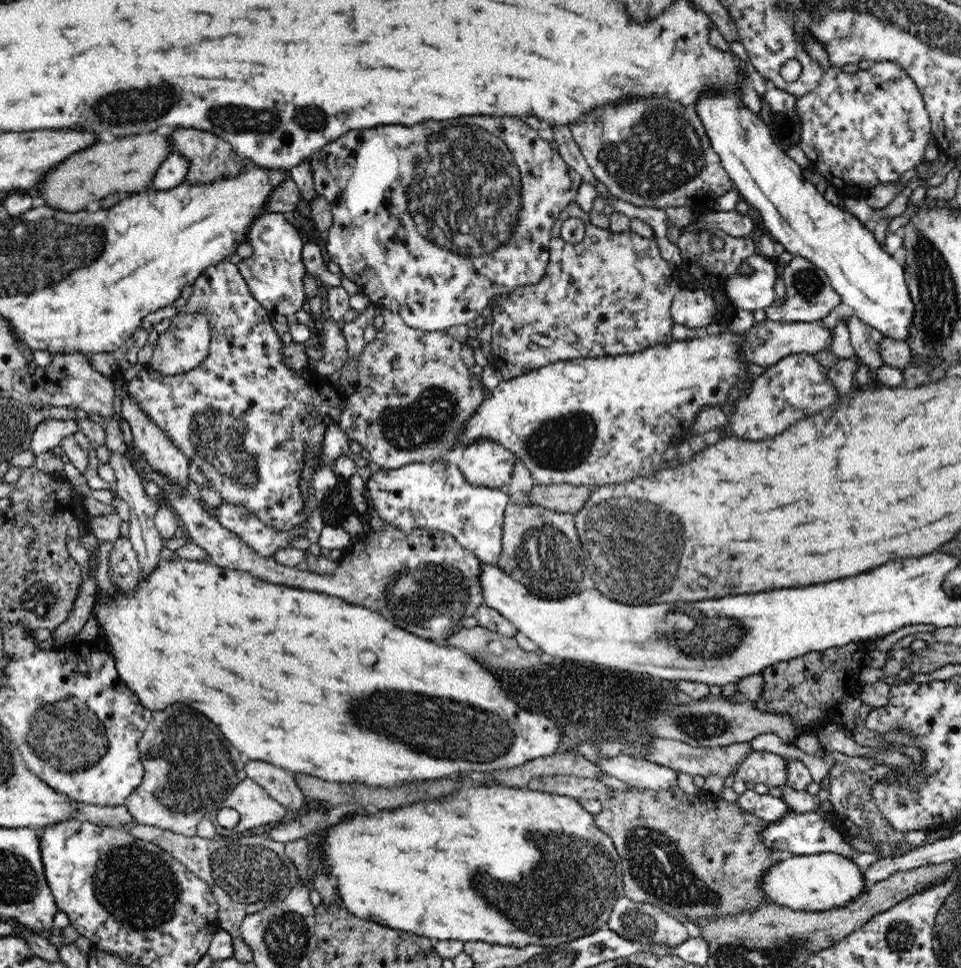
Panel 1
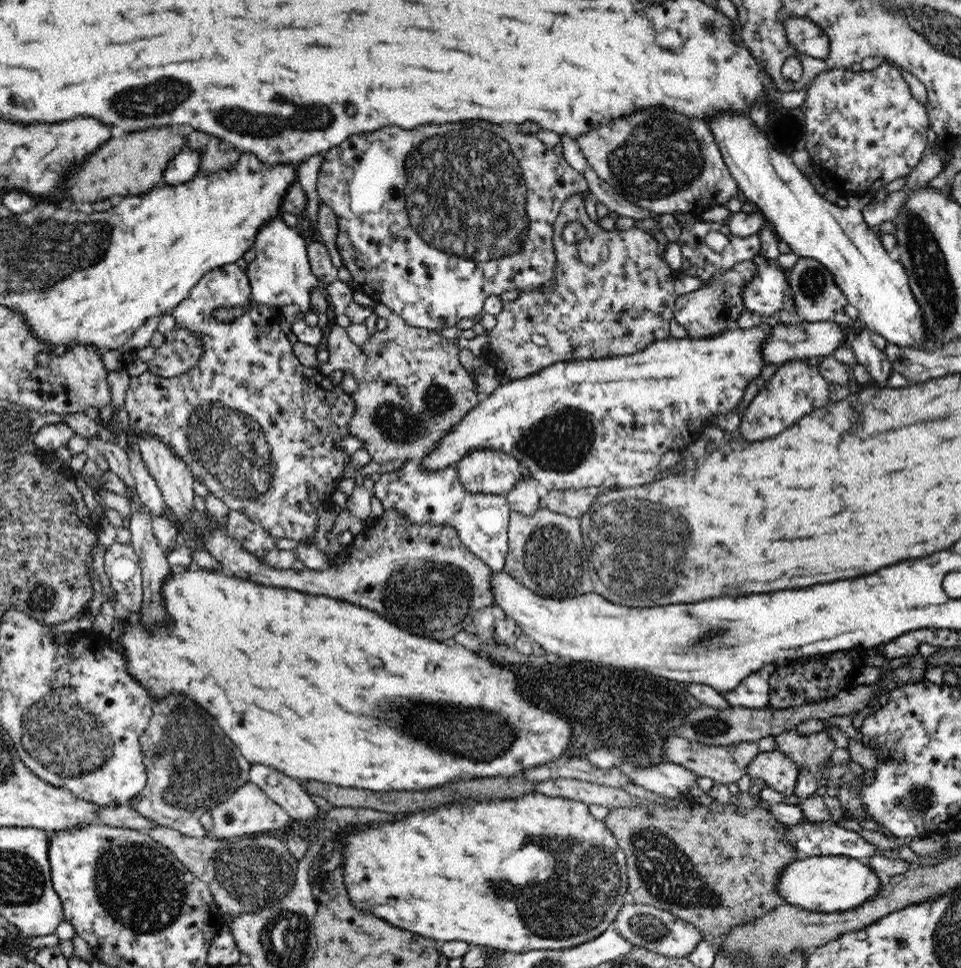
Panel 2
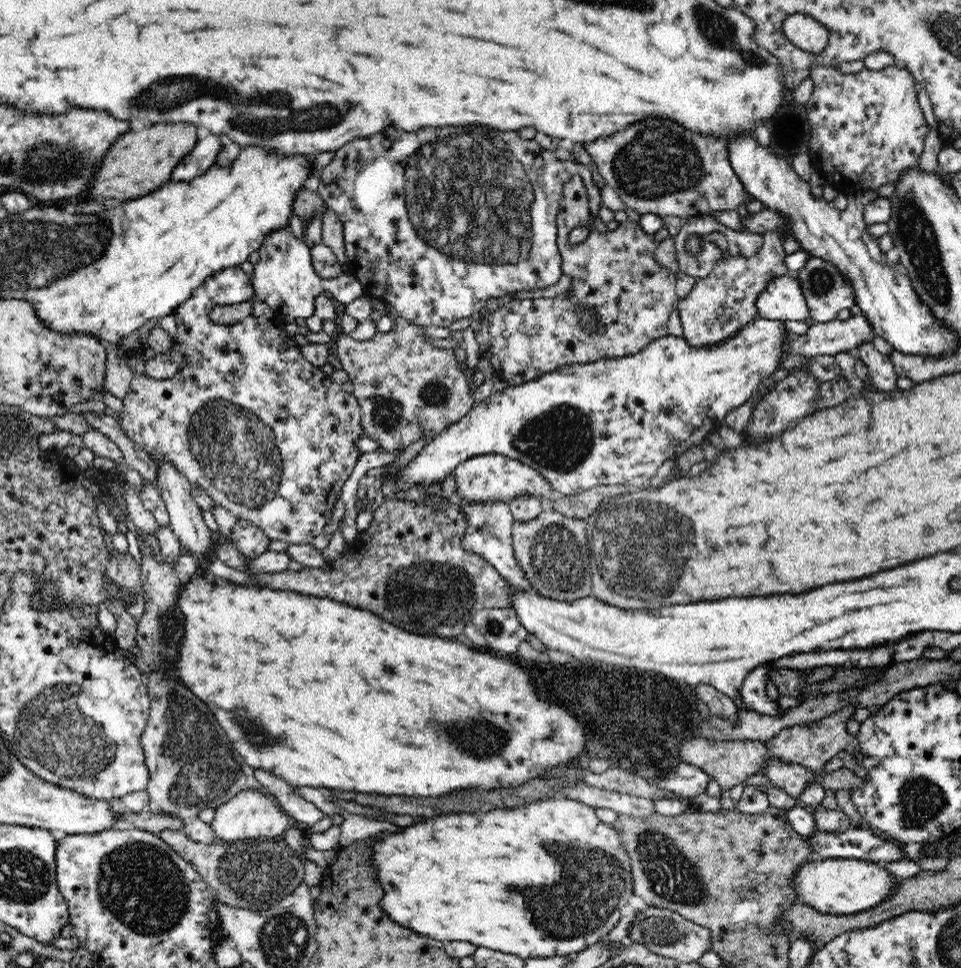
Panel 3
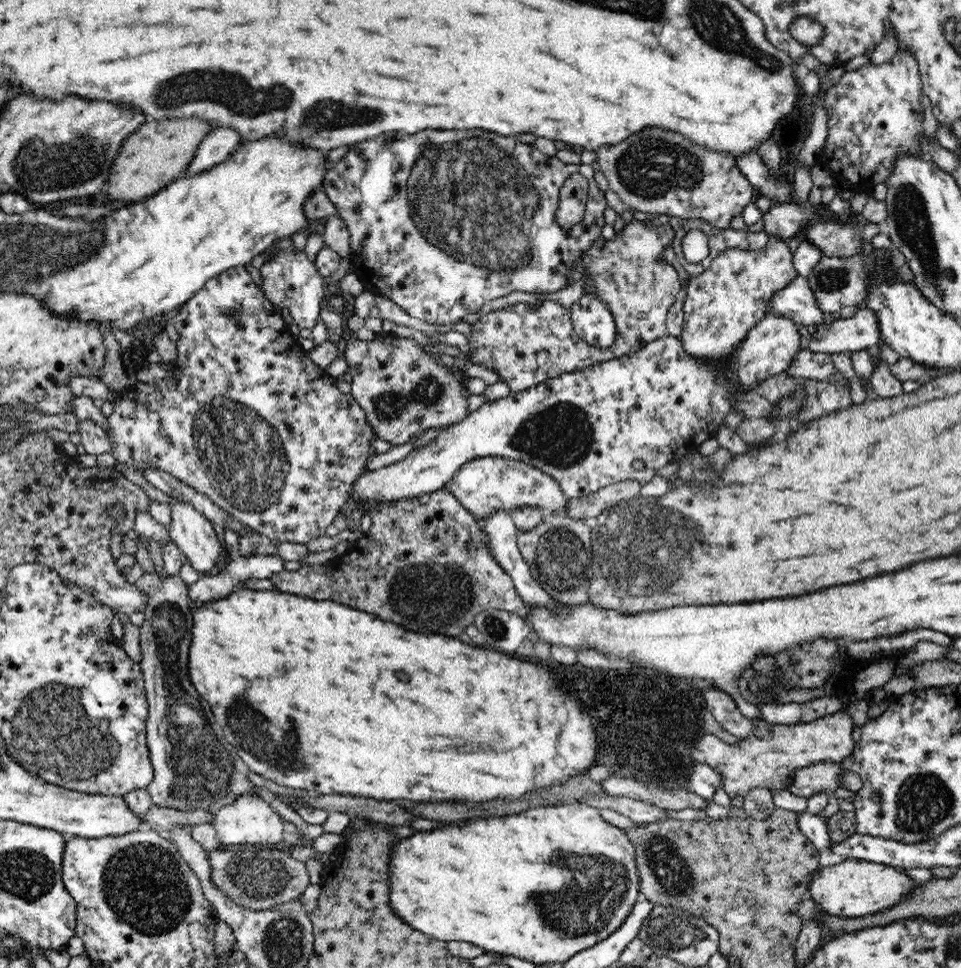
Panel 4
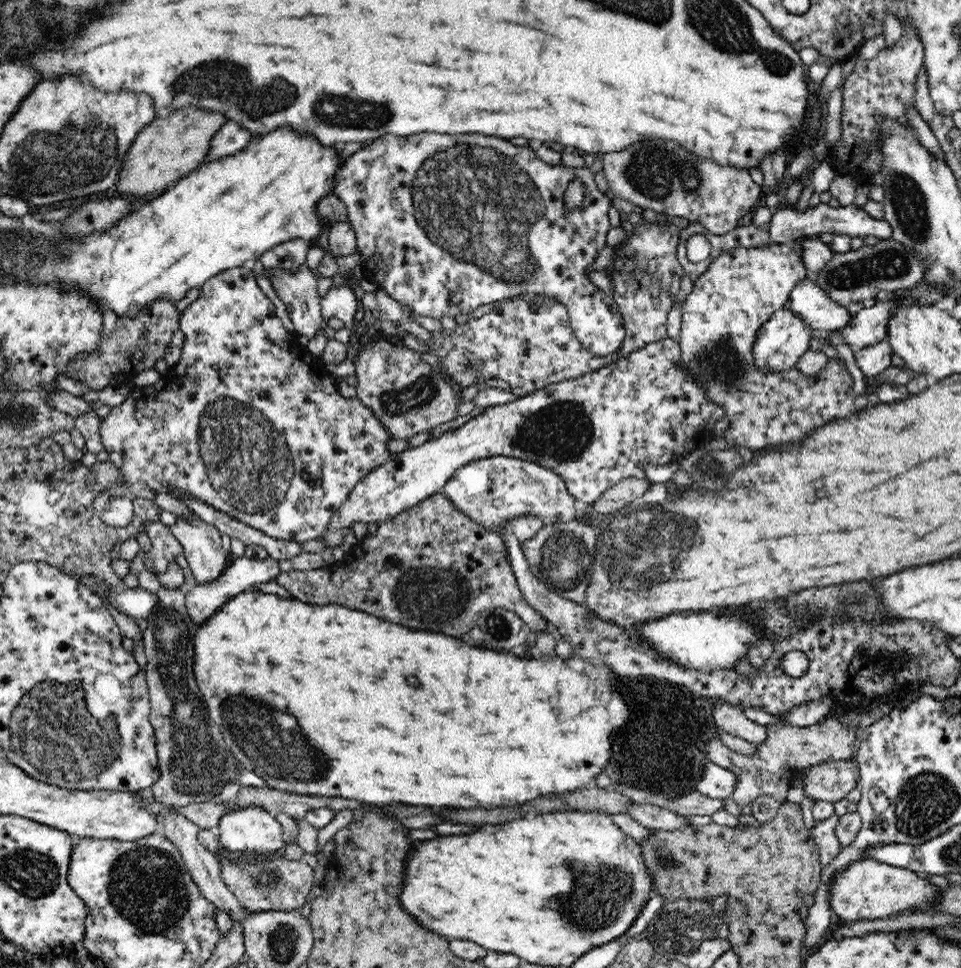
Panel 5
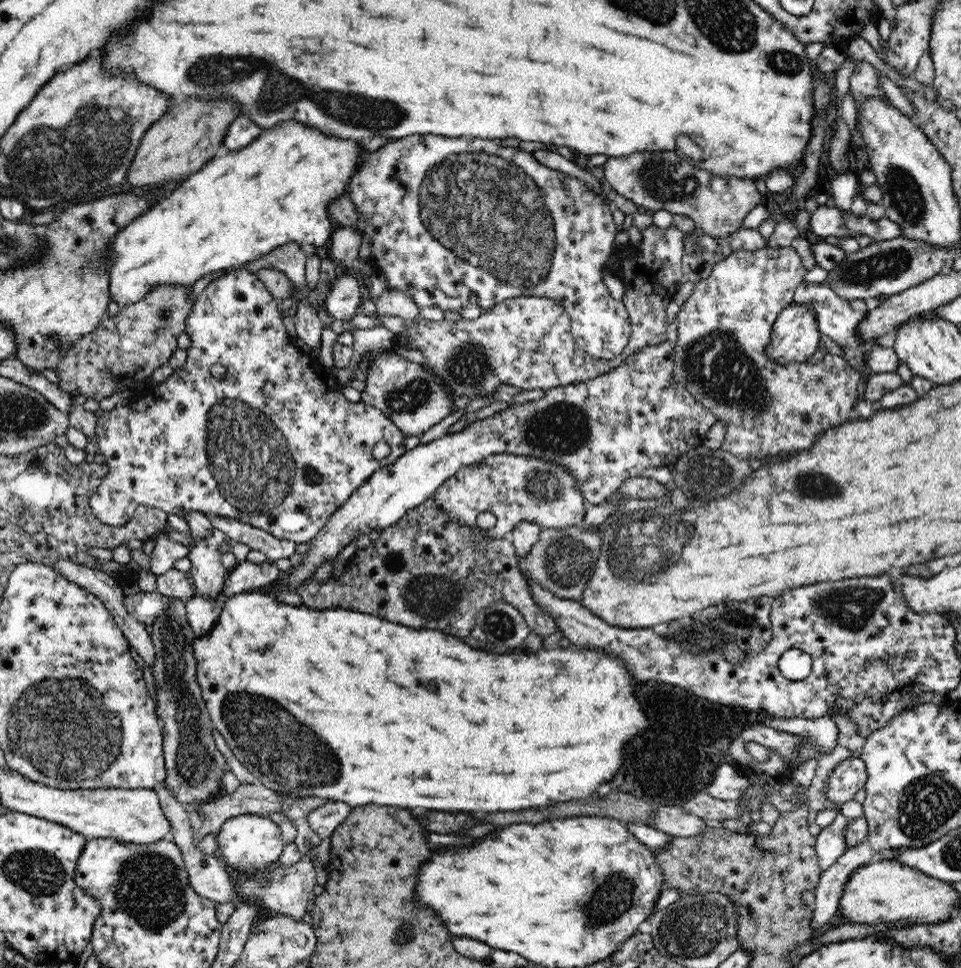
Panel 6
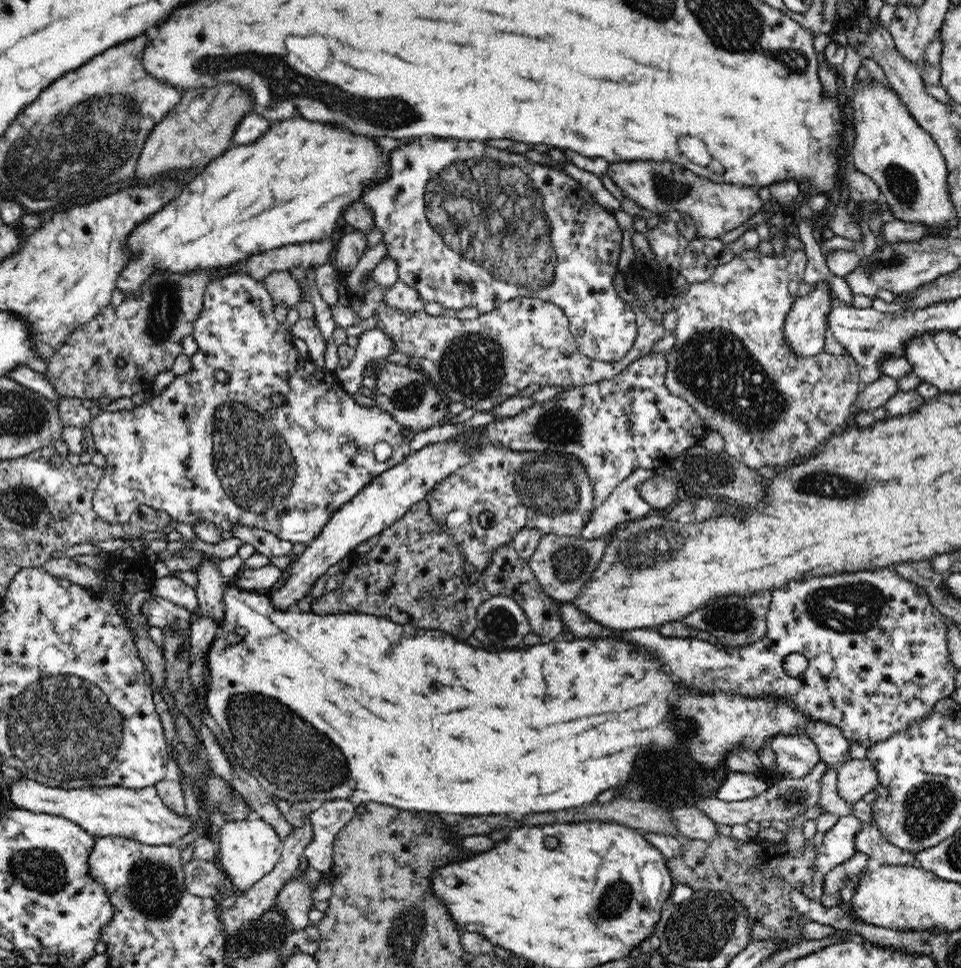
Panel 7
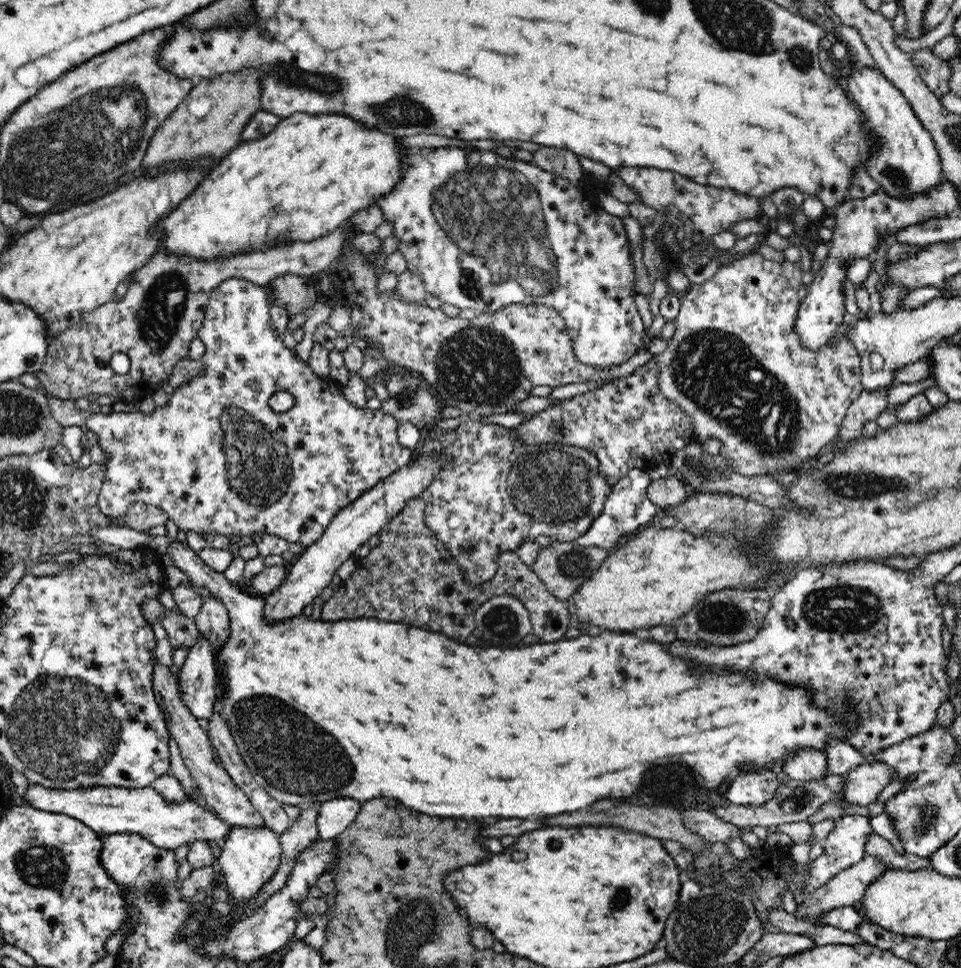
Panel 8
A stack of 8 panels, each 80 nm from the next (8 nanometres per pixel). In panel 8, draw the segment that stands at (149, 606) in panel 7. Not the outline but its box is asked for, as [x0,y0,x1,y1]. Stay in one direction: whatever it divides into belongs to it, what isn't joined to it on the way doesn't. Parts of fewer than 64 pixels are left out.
[159,608,199,648]

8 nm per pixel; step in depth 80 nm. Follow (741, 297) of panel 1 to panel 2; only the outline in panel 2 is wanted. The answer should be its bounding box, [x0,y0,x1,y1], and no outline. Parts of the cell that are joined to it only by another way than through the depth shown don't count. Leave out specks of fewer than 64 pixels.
[741,255,795,317]

